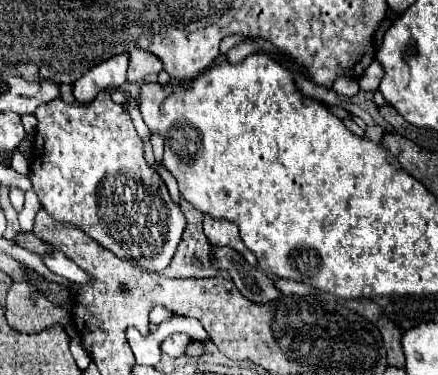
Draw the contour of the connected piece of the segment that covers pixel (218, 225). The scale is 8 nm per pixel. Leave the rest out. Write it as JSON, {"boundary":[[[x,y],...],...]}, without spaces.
{"boundary":[[[205,216],[205,220],[203,220],[203,232],[205,232],[209,244],[219,246],[219,248],[221,246],[229,246],[229,248],[237,250],[251,266],[257,266],[257,260],[253,258],[253,254],[241,242],[237,224],[229,222],[229,220],[213,220],[211,216]]]}

